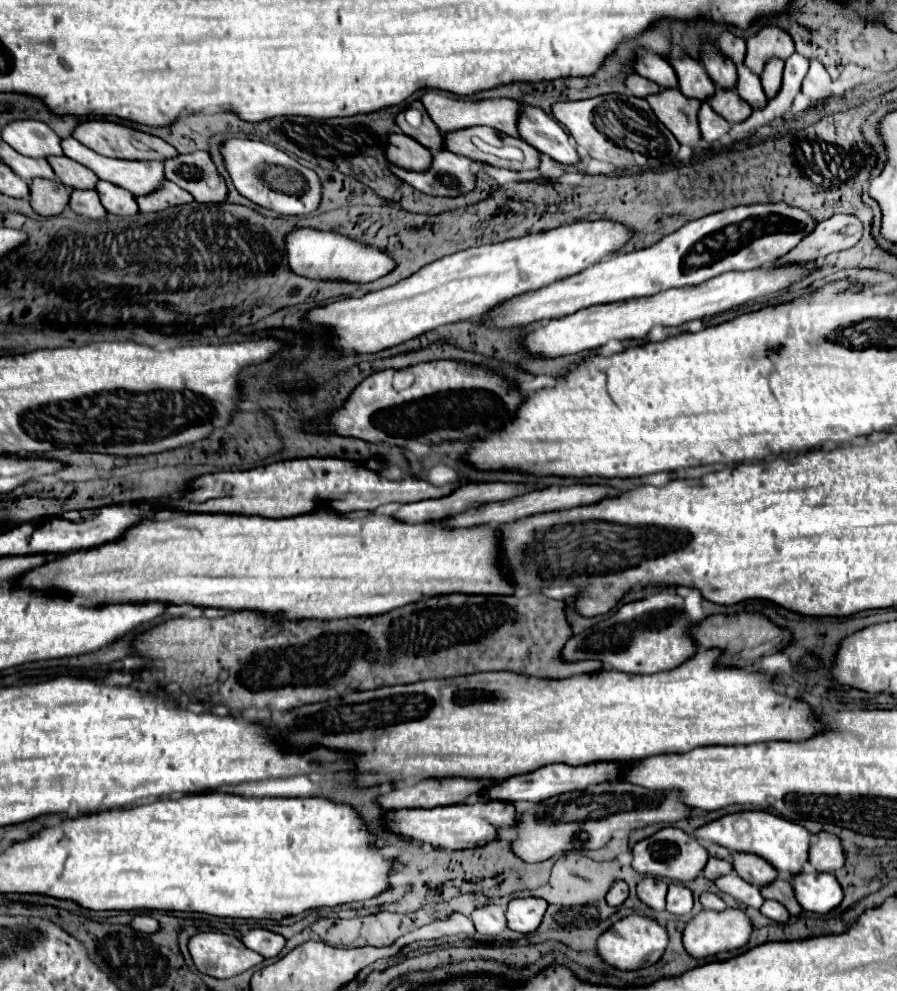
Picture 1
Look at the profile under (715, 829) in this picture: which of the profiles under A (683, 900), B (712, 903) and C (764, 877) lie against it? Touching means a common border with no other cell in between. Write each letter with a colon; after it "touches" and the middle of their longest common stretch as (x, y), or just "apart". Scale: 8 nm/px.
A: apart
B: apart
C: touches (762, 858)

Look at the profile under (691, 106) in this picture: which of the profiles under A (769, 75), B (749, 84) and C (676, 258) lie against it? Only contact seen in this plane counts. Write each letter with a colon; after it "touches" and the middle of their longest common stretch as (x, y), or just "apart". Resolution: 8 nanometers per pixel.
A: apart
B: apart
C: apart

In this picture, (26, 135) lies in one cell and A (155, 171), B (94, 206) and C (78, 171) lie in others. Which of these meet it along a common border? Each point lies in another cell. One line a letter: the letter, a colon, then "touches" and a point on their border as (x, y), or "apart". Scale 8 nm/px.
A: touches (60, 147)
B: apart
C: touches (55, 155)

